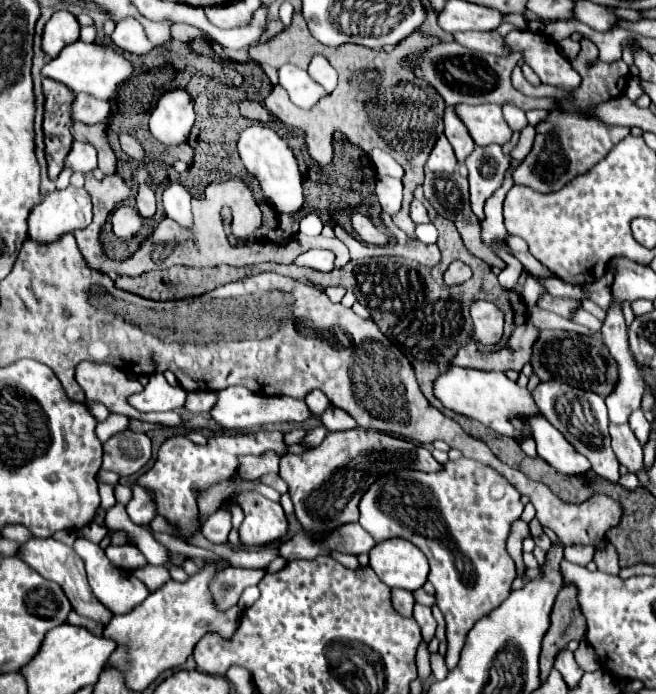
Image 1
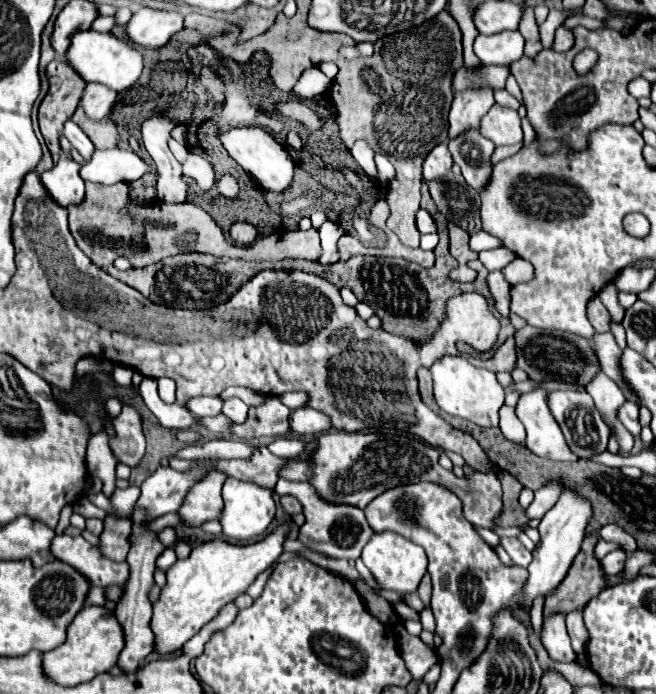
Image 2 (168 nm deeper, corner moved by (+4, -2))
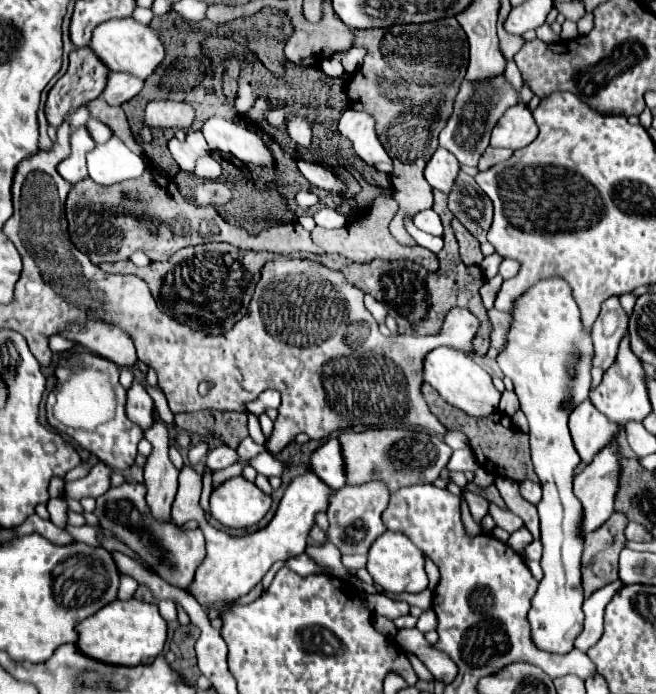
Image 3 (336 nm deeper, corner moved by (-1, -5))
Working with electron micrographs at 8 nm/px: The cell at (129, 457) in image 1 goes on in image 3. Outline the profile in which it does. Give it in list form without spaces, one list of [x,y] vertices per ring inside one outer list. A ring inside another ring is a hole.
[[[133,382],[133,386],[127,392],[127,404],[125,404],[127,418],[145,432],[153,426],[153,408],[155,408],[153,400],[145,392],[145,388],[141,384]]]

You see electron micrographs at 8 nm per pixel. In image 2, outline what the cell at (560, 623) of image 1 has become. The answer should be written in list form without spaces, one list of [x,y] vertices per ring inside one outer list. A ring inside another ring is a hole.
[[[586,535],[580,553],[570,565],[566,577],[560,581],[560,587],[548,595],[544,603],[544,615],[550,613],[570,613],[586,605],[594,595],[608,587],[604,569],[594,555],[594,547],[600,535]]]

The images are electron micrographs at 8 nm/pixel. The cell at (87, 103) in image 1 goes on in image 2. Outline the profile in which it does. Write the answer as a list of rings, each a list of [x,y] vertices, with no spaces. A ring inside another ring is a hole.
[[[88,83],[80,105],[84,107],[90,119],[104,119],[110,113],[116,101],[116,95],[118,95],[116,91],[112,91],[110,87],[104,87],[102,83]]]

